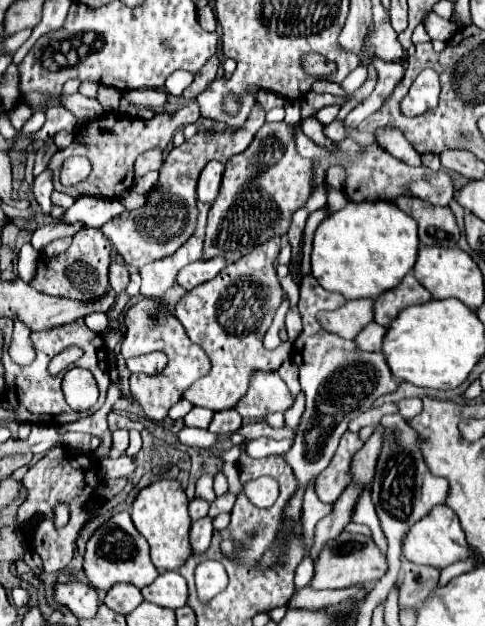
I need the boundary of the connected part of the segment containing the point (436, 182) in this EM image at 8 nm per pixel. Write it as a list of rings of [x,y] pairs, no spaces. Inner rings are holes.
[[[287,101],[285,103],[285,123],[293,127],[295,133],[295,145],[297,145],[297,153],[301,157],[307,157],[313,161],[313,189],[321,187],[323,183],[323,175],[327,173],[329,167],[333,165],[341,165],[345,169],[345,185],[343,191],[347,195],[349,201],[353,203],[361,203],[361,201],[387,201],[393,203],[393,199],[401,197],[401,195],[411,195],[417,197],[421,201],[427,201],[431,205],[441,205],[447,207],[453,197],[455,197],[455,185],[449,173],[445,171],[431,171],[425,165],[419,167],[409,167],[403,161],[395,159],[393,155],[389,155],[379,143],[371,143],[371,145],[359,145],[353,139],[345,139],[337,143],[337,153],[327,151],[325,147],[313,143],[309,137],[301,137],[301,129],[297,129],[297,123],[301,119],[301,103],[299,101]]]

